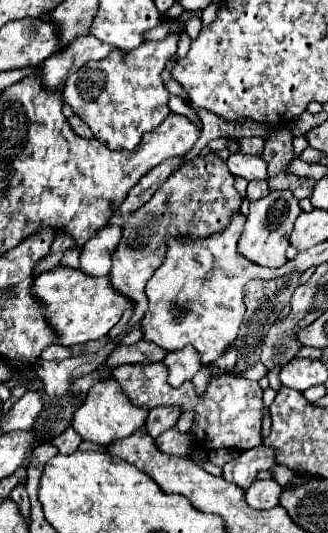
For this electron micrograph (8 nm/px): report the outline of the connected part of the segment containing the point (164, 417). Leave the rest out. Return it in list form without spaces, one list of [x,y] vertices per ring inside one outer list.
[[[155,407],[147,417],[147,433],[151,437],[159,437],[163,431],[171,429],[181,415],[179,407]]]

